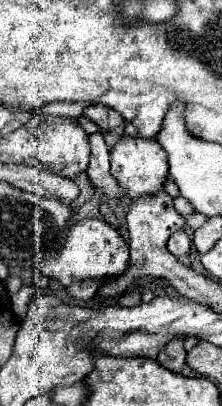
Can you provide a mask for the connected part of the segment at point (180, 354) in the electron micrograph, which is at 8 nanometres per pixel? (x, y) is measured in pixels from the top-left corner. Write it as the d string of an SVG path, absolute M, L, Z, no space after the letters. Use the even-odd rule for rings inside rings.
M180 338L170 340L156 358L156 362L170 372L180 372L184 366L184 360L186 360L186 350L184 350Z

